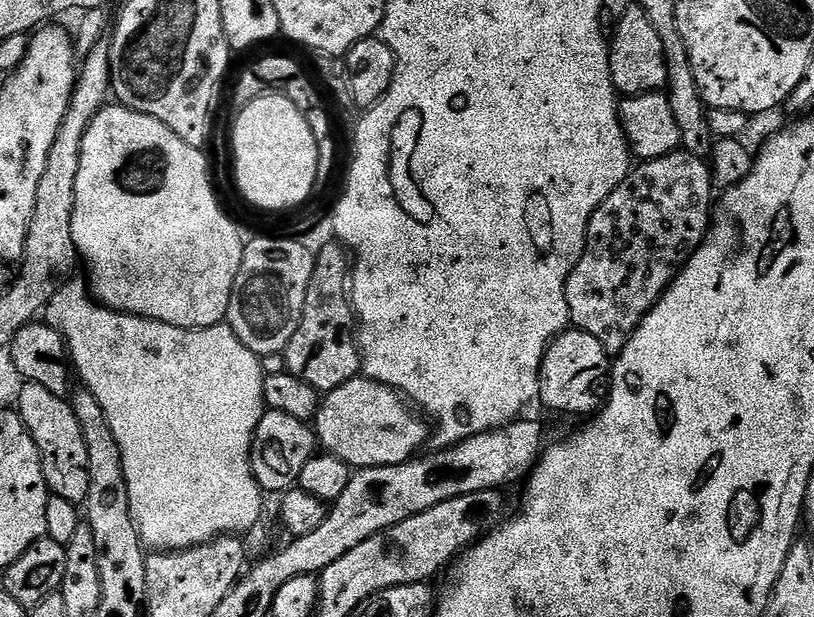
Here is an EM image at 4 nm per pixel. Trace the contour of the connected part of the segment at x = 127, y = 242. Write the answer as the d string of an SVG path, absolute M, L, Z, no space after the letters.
M119 102L109 103L100 109L99 114L90 122L86 136L82 138L82 158L78 166L76 179L76 197L72 211L72 233L79 259L88 267L87 279L90 292L99 303L117 312L130 312L133 316L144 316L148 320L157 320L179 328L209 328L215 324L225 323L234 282L244 257L245 237L240 237L236 224L220 209L216 201L216 192L212 189L212 176L208 173L208 160L201 149L190 146L170 130L158 118L126 108Z

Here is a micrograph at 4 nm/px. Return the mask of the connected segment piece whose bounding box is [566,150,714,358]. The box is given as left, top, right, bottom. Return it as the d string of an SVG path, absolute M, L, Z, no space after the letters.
M677 150L657 160L637 163L590 218L584 253L566 282L566 302L571 323L586 334L594 334L609 357L619 356L633 330L704 241L714 215L712 192L712 170L705 157Z

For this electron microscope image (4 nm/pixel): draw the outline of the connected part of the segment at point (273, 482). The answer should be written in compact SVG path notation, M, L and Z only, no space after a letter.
M265 411L264 416L258 422L258 430L252 439L252 473L258 482L258 486L265 493L283 494L297 487L302 469L306 462L310 462L312 456L317 455L318 441L313 425L311 423L293 418L291 414L285 412Z

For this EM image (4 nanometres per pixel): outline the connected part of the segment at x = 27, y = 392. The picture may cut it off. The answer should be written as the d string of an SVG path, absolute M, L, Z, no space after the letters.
M25 383L18 411L38 446L42 474L48 483L49 493L66 498L66 502L71 504L83 505L90 494L90 470L86 458L86 438L82 438L82 426L78 426L78 418L74 418L71 403L58 394L50 394L46 386Z

